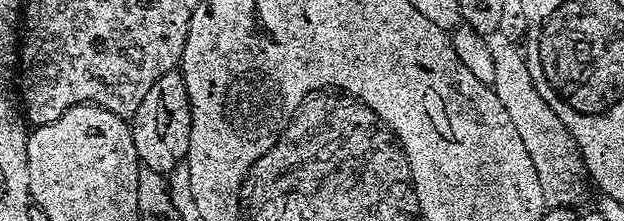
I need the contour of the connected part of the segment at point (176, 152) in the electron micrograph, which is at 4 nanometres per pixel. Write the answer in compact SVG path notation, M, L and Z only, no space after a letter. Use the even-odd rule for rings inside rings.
M182 71L161 74L161 78L149 86L149 94L141 98L141 106L137 106L130 126L131 137L137 146L139 162L143 168L169 174L178 164L186 161L191 137L191 103Z

